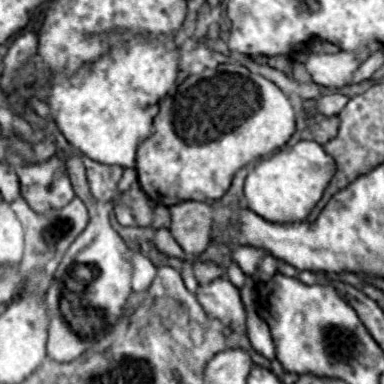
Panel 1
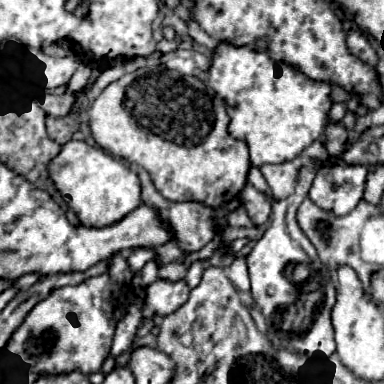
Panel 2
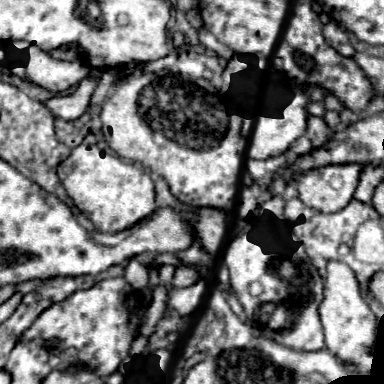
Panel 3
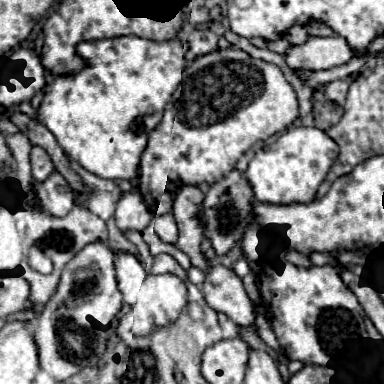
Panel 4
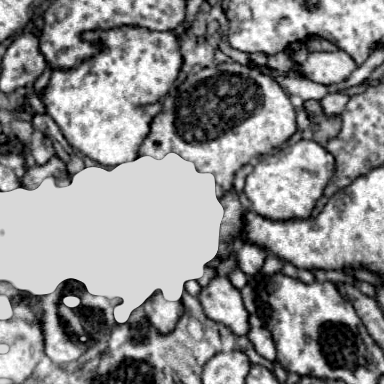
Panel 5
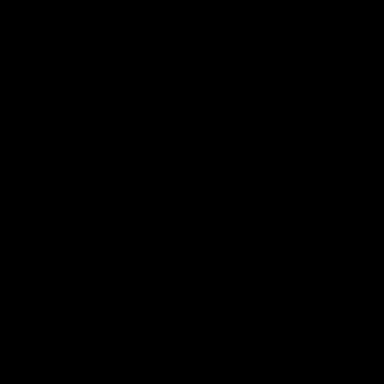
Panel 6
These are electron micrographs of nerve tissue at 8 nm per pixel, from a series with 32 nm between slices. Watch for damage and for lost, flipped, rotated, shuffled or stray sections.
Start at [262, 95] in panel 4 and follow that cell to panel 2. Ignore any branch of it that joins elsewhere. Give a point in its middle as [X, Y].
[173, 126]

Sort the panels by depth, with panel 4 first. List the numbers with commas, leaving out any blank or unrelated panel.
4, 5, 1, 2, 3

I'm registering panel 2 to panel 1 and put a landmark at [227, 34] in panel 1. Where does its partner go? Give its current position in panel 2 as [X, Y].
[156, 34]

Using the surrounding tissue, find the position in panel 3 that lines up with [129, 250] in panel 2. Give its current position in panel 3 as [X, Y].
[143, 254]

